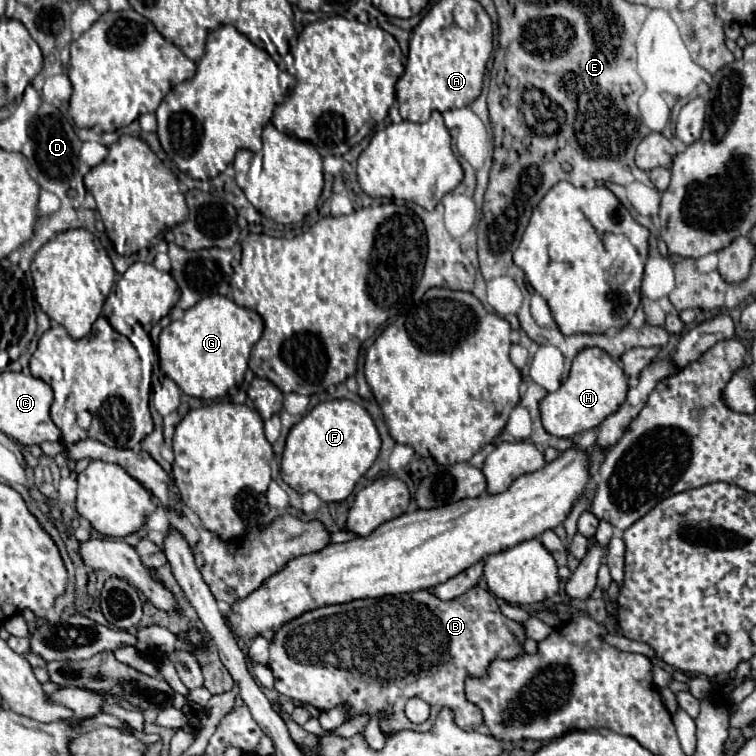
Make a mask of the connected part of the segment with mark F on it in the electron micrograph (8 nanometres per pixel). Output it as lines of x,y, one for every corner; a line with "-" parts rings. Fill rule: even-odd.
349,399
323,401
291,427
281,458
281,479
297,493
313,491
325,503
345,501
377,459
379,447
379,433
365,407

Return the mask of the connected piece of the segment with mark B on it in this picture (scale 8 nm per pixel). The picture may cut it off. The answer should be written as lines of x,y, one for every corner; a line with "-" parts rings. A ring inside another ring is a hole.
473,587
451,601
441,601
431,591
415,591
403,595
385,595
379,599
357,599
305,611
275,631
271,639
269,667
279,693
291,697
295,703
309,703
319,711
333,709
339,703
349,703
351,717
363,711
367,711
371,717
379,711
389,713
387,719
379,721
385,731
429,731
437,711
447,705
455,713
455,723
463,731
473,731
483,725
483,719
481,709
465,699
463,683
467,673
483,677
493,659
519,657
523,653
523,641
525,631
521,623
507,619
499,611
495,597
481,587
-
411,697
419,697
431,707
429,719
421,725
411,723
403,713
403,707

